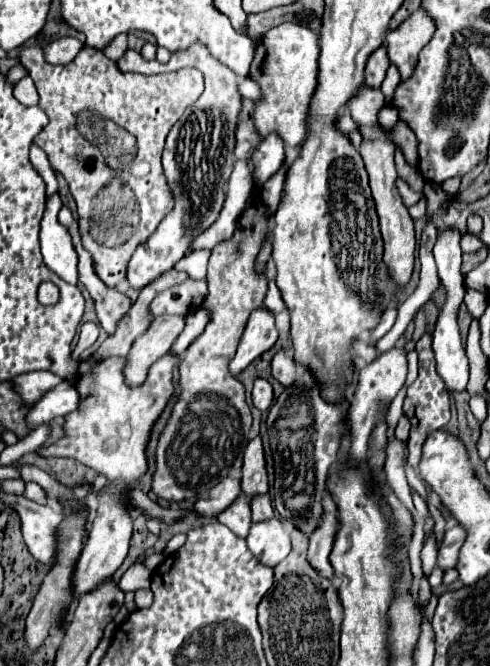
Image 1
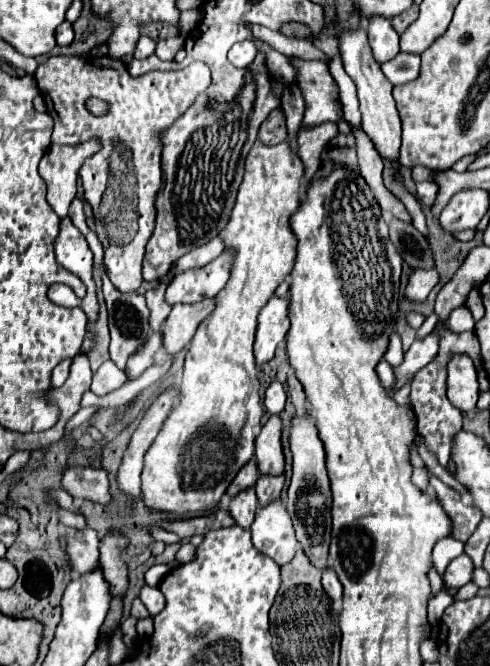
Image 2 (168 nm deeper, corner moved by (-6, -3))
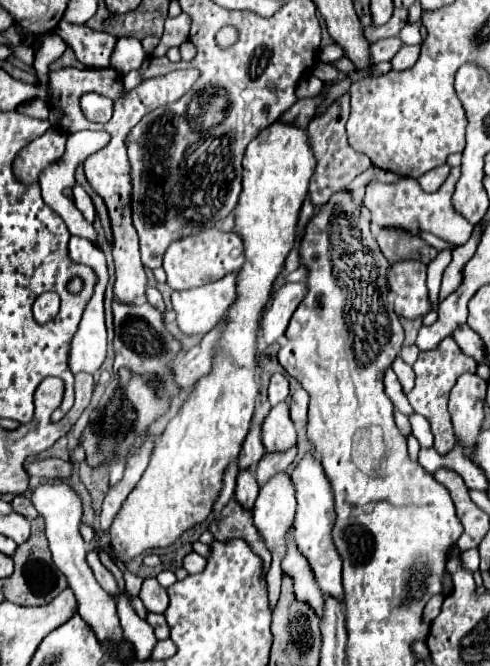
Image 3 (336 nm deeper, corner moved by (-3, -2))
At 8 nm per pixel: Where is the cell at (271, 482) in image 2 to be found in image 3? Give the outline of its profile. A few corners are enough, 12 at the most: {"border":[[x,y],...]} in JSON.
{"border":[[295,447],[285,455],[263,455],[255,479],[263,487],[295,459]]}

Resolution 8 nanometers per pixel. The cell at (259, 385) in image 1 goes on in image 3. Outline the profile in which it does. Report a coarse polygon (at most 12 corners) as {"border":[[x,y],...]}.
{"border":[[281,373],[269,381],[269,403],[285,401],[289,397],[289,383]]}

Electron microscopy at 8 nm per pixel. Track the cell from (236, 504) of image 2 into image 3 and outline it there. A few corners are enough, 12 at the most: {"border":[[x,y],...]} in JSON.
{"border":[[241,471],[235,487],[235,501],[251,509],[259,485],[251,471]]}

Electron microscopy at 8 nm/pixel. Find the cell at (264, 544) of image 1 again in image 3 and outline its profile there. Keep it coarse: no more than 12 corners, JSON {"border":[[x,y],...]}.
{"border":[[289,473],[261,487],[253,523],[273,561],[271,609],[279,599],[281,561],[295,519]]}

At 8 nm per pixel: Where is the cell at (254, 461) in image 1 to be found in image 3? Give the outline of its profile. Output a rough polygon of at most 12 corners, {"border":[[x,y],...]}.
{"border":[[287,401],[275,405],[263,421],[267,453],[295,447],[295,427]]}

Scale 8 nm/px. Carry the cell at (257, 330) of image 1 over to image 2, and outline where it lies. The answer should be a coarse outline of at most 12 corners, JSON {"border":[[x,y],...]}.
{"border":[[274,296],[258,316],[256,364],[286,338],[288,298]]}

